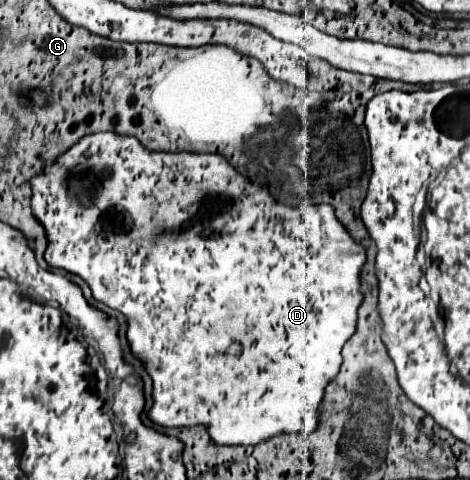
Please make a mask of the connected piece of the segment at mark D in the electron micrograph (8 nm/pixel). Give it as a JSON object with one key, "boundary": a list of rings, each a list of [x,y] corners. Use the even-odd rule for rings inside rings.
{"boundary":[[[95,132],[95,134],[83,136],[83,138],[81,138],[77,144],[73,144],[67,152],[63,152],[53,164],[45,166],[45,170],[43,170],[41,174],[37,174],[37,176],[31,180],[31,184],[33,184],[31,210],[33,210],[33,216],[37,218],[37,222],[43,224],[45,234],[47,234],[47,242],[49,242],[49,244],[47,244],[47,250],[45,250],[45,260],[47,260],[47,264],[49,264],[51,268],[63,268],[63,270],[67,270],[67,272],[71,272],[71,274],[81,276],[81,278],[89,284],[89,288],[91,288],[91,292],[93,292],[93,298],[95,298],[97,302],[101,302],[101,304],[105,304],[105,306],[109,306],[109,308],[113,308],[113,310],[119,310],[119,312],[127,318],[127,340],[129,340],[129,346],[131,346],[133,354],[142,361],[145,370],[149,372],[149,376],[153,378],[153,408],[151,408],[149,414],[147,414],[151,422],[159,424],[159,426],[167,426],[167,428],[169,428],[169,426],[175,426],[175,428],[207,426],[207,434],[211,436],[211,444],[215,444],[215,446],[257,446],[257,444],[261,444],[261,442],[265,442],[265,440],[269,440],[269,438],[273,438],[273,436],[279,436],[279,434],[313,432],[315,428],[319,428],[319,414],[321,414],[321,412],[319,412],[319,404],[323,404],[325,388],[327,388],[327,384],[339,374],[339,368],[341,368],[341,362],[343,362],[343,356],[341,356],[343,344],[355,334],[357,310],[359,310],[359,304],[363,302],[363,292],[361,292],[361,268],[363,268],[363,264],[367,262],[365,248],[353,240],[353,236],[347,232],[347,228],[345,228],[343,224],[339,224],[339,218],[337,218],[337,214],[335,214],[335,208],[331,208],[331,204],[305,204],[305,206],[299,206],[299,208],[295,208],[295,206],[285,206],[285,204],[277,202],[277,200],[271,196],[269,190],[265,190],[265,188],[253,184],[247,176],[243,176],[241,172],[237,172],[237,170],[227,162],[227,158],[223,158],[223,156],[219,156],[219,154],[155,152],[155,150],[147,150],[135,136],[121,136],[121,134],[117,134],[117,132]],[[77,164],[87,164],[87,166],[91,166],[91,168],[95,170],[97,178],[101,180],[101,190],[95,194],[93,206],[89,206],[89,208],[83,208],[81,202],[73,200],[73,198],[69,196],[69,192],[67,192],[65,178],[67,178],[69,170],[71,170],[73,166],[77,166]],[[301,260],[309,260],[309,264],[315,268],[315,274],[317,274],[317,276],[323,274],[323,286],[319,286],[319,284],[315,282],[315,274],[313,274],[313,272],[307,272],[307,274],[301,272]],[[233,342],[241,342],[241,344],[243,344],[243,348],[245,348],[245,350],[243,350],[243,356],[231,356],[231,354],[227,354],[227,348],[229,348]]]}

